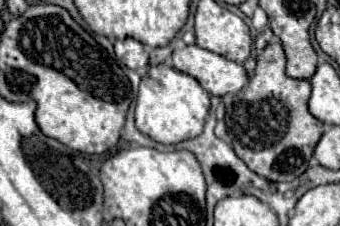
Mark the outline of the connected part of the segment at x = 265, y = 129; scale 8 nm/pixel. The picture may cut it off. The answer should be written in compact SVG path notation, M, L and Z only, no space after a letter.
M277 40L269 42L267 48L257 58L255 76L249 80L245 90L241 90L233 98L233 114L231 114L231 118L233 118L231 128L235 134L235 138L231 140L233 150L253 172L277 182L277 180L293 180L307 170L309 160L313 156L313 150L323 134L323 122L317 120L307 108L309 94L311 94L311 84L307 80L295 80L285 74L283 46Z

